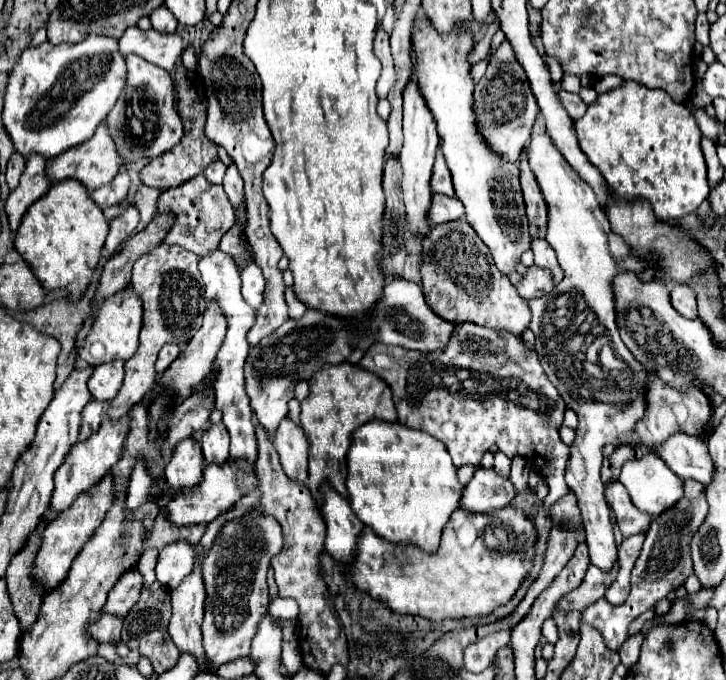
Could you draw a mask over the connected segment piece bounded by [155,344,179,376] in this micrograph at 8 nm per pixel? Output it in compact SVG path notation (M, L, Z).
M165 344L165 346L161 348L159 358L157 358L157 364L155 364L157 374L161 376L177 356L179 356L179 346L177 346L177 344Z

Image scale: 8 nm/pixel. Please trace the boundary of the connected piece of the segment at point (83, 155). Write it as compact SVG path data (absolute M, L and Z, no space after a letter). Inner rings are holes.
M101 124L95 130L95 134L93 134L93 138L89 142L85 142L85 144L81 144L77 148L71 148L71 150L59 154L59 158L53 158L51 162L47 162L45 174L47 174L47 178L51 182L61 182L61 180L69 180L69 178L79 180L87 188L87 192L93 192L99 186L111 182L111 178L115 178L115 174L119 172L119 166L121 166L121 158L119 158L117 150L115 150L115 142L111 142L107 126Z

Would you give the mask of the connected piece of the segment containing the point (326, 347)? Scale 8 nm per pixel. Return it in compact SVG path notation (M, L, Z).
M307 310L301 320L287 320L273 334L251 348L245 362L245 390L259 424L269 436L275 436L279 422L287 416L287 402L293 398L299 380L311 380L325 364L341 364L351 354L347 326L341 318Z

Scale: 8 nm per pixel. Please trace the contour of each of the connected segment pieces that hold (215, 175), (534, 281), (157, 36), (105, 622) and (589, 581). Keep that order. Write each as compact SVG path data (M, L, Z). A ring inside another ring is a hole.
M221 160L213 162L207 170L205 170L205 178L211 182L211 184L223 184L223 174L225 174L225 164Z
M531 266L527 270L527 274L515 284L515 288L517 288L517 292L523 300L541 298L541 296L545 296L547 292L553 290L551 272L543 270L543 268L537 268L537 266Z
M133 26L119 38L119 52L125 58L127 54L137 54L155 66L171 70L183 52L183 40L177 34L161 34L153 28L143 32Z
M103 614L101 618L97 618L95 622L93 622L93 626L89 626L89 636L95 640L95 642L99 642L99 644L103 644L103 642L115 642L115 640L119 640L119 636L121 636L121 626L123 626L123 620L121 618L117 618L117 616L111 616L111 614Z
M589 566L587 576L583 578L581 586L571 590L571 592L567 592L557 602L557 610L559 612L567 612L567 610L581 610L583 612L585 606L591 606L593 602L597 602L605 594L605 590L615 580L617 572L619 572L619 566L615 566L615 570L611 570L611 574L603 572L603 570L595 568L595 566Z

